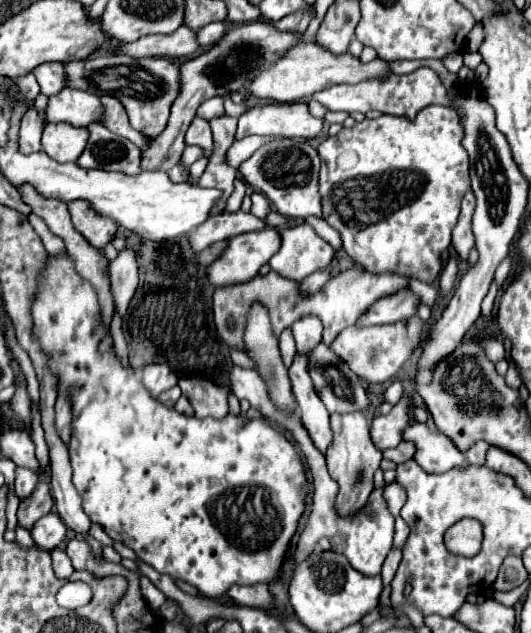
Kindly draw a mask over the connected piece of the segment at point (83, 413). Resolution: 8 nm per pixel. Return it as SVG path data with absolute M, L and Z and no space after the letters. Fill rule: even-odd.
M67 253L63 255L49 255L47 257L47 275L39 279L39 291L35 297L35 303L31 305L31 315L33 315L33 337L39 341L41 351L47 355L47 367L53 371L57 377L57 393L67 391L71 395L71 405L73 405L73 415L77 425L71 425L71 441L69 441L69 451L71 451L71 467L73 467L73 483L75 489L79 491L83 499L83 511L89 515L89 519L105 529L105 533L113 541L121 541L129 549L137 553L137 557L145 563L149 563L155 571L171 575L173 579L183 579L191 585L195 585L205 597L221 597L227 593L231 585L253 585L253 583L269 583L277 577L277 571L281 567L283 555L289 547L289 541L297 529L297 521L305 509L305 495L307 495L307 477L303 471L303 463L291 445L289 439L285 439L269 421L265 419L255 419L249 421L243 415L233 417L227 415L225 419L197 419L197 417L185 417L177 413L175 409L163 407L157 399L151 397L151 393L143 387L139 375L131 367L125 367L117 355L115 349L101 353L99 343L107 337L109 329L103 321L101 315L101 305L97 291L91 283L81 279L81 275L75 271L75 265L71 263L71 257Z

